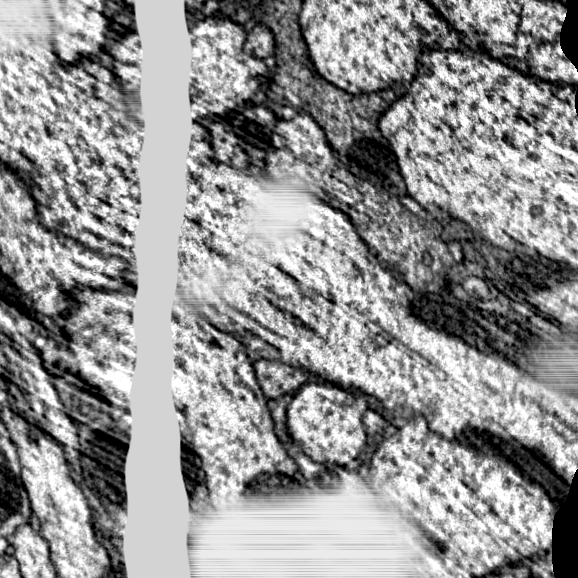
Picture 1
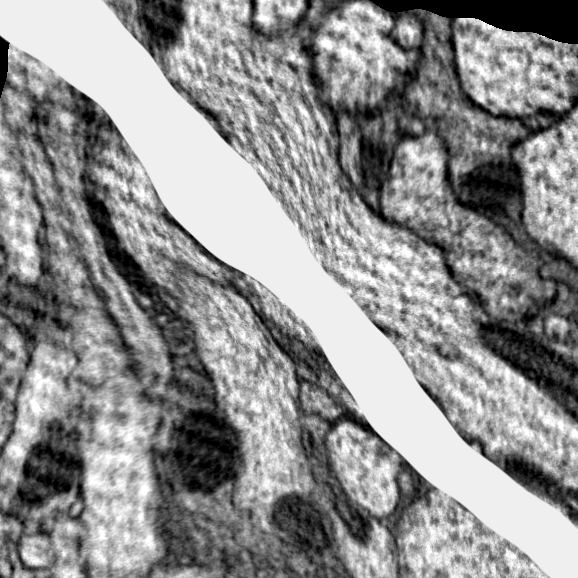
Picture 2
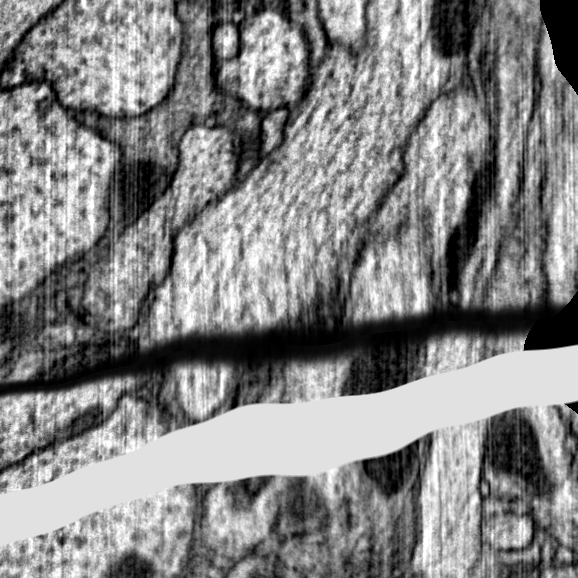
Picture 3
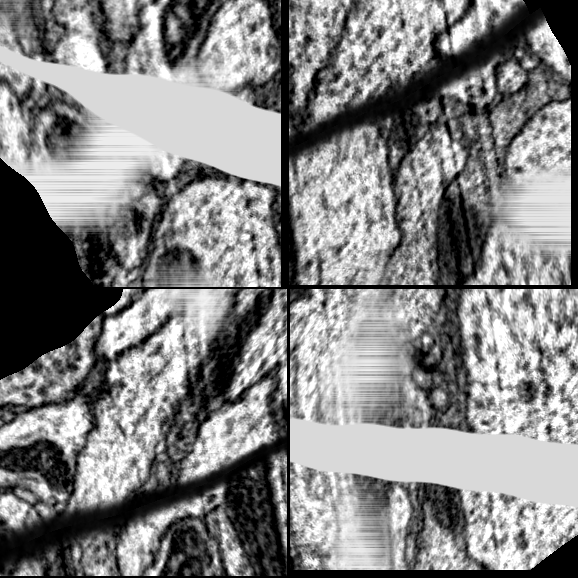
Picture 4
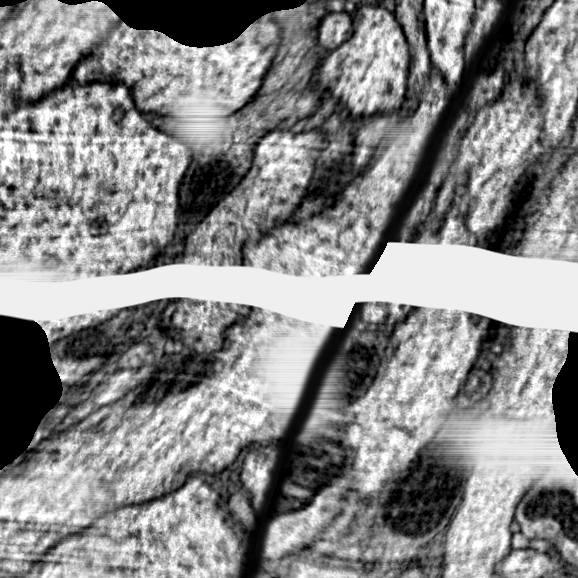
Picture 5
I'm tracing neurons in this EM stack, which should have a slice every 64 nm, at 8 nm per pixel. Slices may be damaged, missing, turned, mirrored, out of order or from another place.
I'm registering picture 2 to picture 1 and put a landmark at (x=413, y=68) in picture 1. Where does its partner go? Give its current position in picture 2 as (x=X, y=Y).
(x=568, y=102)

